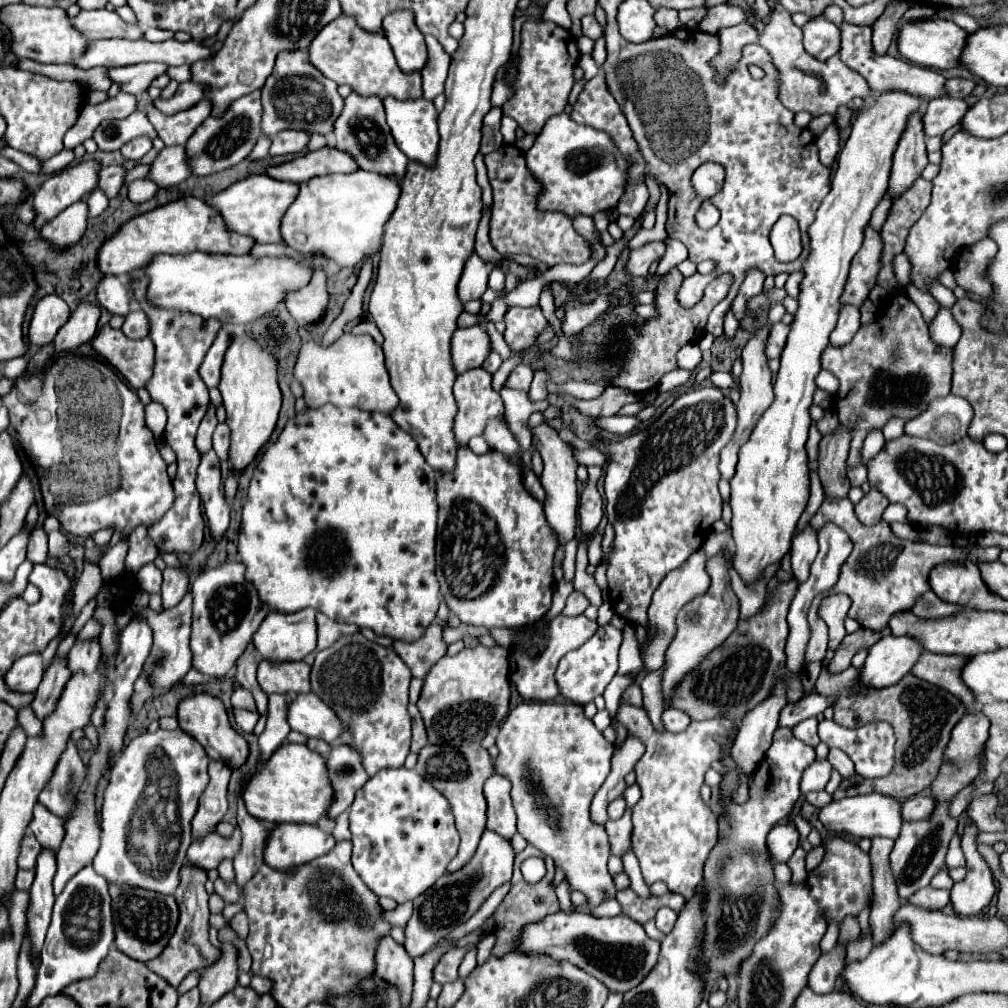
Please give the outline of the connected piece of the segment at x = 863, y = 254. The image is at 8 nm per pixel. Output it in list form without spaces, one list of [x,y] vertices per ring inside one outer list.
[[[870,225],[864,229],[864,243],[856,257],[852,259],[852,267],[846,279],[844,293],[840,297],[842,307],[844,305],[854,305],[860,307],[870,291],[876,285],[876,277],[880,273],[880,255],[882,255],[882,239],[880,231],[874,231]]]

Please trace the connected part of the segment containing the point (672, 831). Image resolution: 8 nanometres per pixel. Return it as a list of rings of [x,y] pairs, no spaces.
[[[620,705],[618,721],[626,725],[628,733],[640,731],[640,735],[644,735],[644,745],[648,747],[644,759],[636,763],[642,799],[632,809],[632,845],[640,861],[642,877],[646,885],[662,881],[672,893],[690,899],[702,881],[704,863],[718,843],[718,815],[706,809],[706,803],[700,797],[700,787],[710,763],[718,761],[722,755],[714,735],[728,735],[734,739],[738,721],[716,717],[692,721],[690,727],[678,735],[668,731],[656,733],[648,715],[644,715],[640,707],[630,705]]]

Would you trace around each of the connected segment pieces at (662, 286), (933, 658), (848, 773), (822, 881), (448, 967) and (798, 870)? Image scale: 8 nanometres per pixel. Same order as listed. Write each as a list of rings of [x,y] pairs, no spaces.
[[[672,269],[668,275],[664,275],[658,283],[658,289],[656,289],[656,293],[658,293],[656,295],[656,307],[660,311],[660,319],[656,319],[656,321],[648,319],[640,333],[636,333],[634,329],[624,329],[624,333],[628,335],[630,353],[628,353],[628,363],[624,365],[620,377],[614,379],[614,385],[626,387],[626,389],[632,389],[632,391],[638,391],[638,393],[646,393],[646,391],[656,389],[662,375],[678,369],[674,353],[678,353],[682,345],[694,343],[704,335],[708,313],[714,305],[726,297],[733,282],[733,277],[729,273],[725,273],[714,279],[705,288],[702,301],[694,307],[688,307],[688,309],[682,307],[676,299],[682,281],[684,281],[684,277],[676,269]]]
[[[922,653],[910,673],[944,691],[950,691],[958,699],[964,699],[964,705],[970,709],[974,695],[968,691],[968,687],[964,687],[960,679],[960,669],[964,663],[966,663],[966,657],[960,657],[960,655]]]
[[[830,749],[828,753],[828,761],[832,763],[832,767],[842,775],[842,779],[850,779],[854,775],[854,763],[850,761],[850,757],[840,751],[840,749]]]
[[[832,837],[824,841],[826,855],[822,863],[808,875],[808,883],[812,887],[812,893],[816,895],[818,903],[824,909],[824,915],[828,921],[842,921],[846,915],[858,915],[868,899],[872,897],[872,875],[870,875],[870,859],[866,853],[860,851],[860,847],[852,841],[846,841],[842,837]]]
[[[454,947],[452,951],[448,951],[440,959],[440,963],[434,967],[434,981],[440,985],[458,981],[458,965],[460,965],[462,957],[468,953],[468,949],[472,949],[472,947]]]
[[[798,847],[792,855],[792,859],[788,859],[788,867],[792,869],[792,881],[804,881],[806,879],[806,865],[804,865],[804,859],[806,859],[806,851],[802,847]]]

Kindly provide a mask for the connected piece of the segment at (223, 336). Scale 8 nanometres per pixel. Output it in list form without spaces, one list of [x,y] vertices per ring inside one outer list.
[[[222,327],[218,331],[218,337],[216,341],[212,343],[210,351],[206,353],[204,357],[204,363],[200,365],[200,375],[204,379],[204,383],[208,387],[218,387],[218,381],[220,381],[220,369],[222,369],[222,363],[224,363],[224,355],[230,347],[230,333]]]

